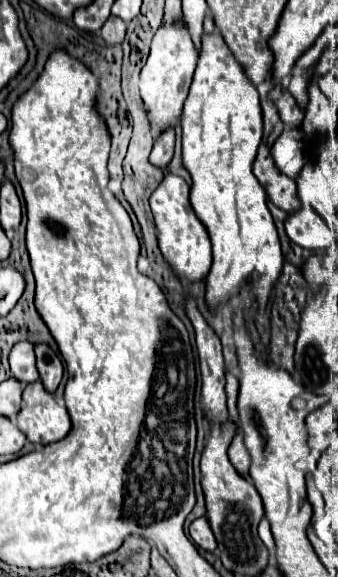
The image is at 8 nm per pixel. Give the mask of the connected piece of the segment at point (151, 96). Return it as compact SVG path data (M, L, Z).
M180 16L172 24L160 24L150 44L148 62L140 74L140 94L142 94L146 110L152 116L150 124L152 124L154 134L178 122L180 108L188 96L196 64L198 64L198 50L196 50L196 44L190 34L190 26L186 24L184 16Z

